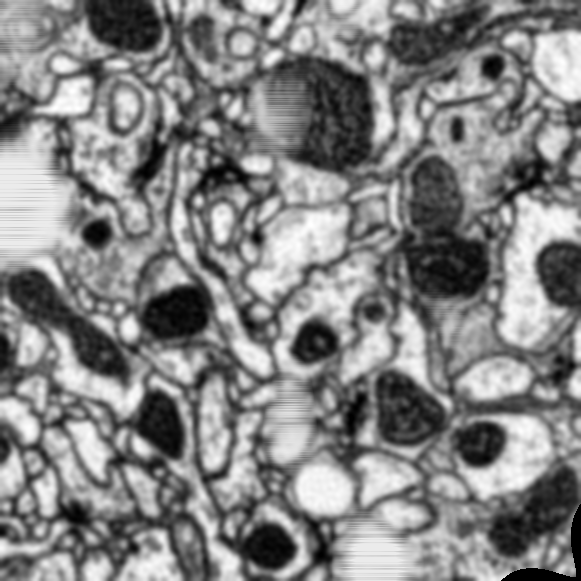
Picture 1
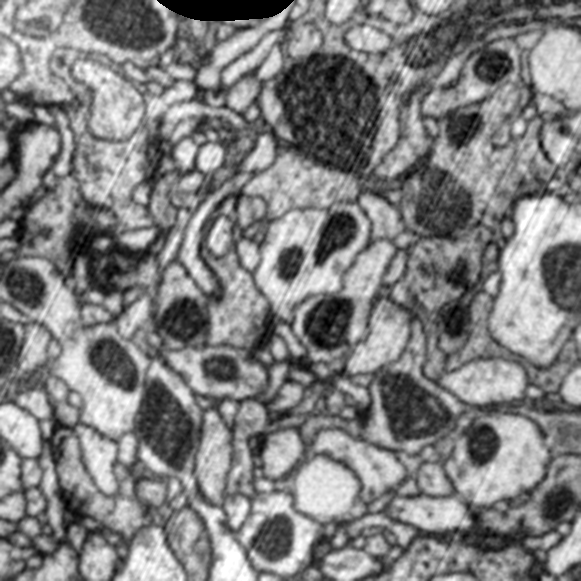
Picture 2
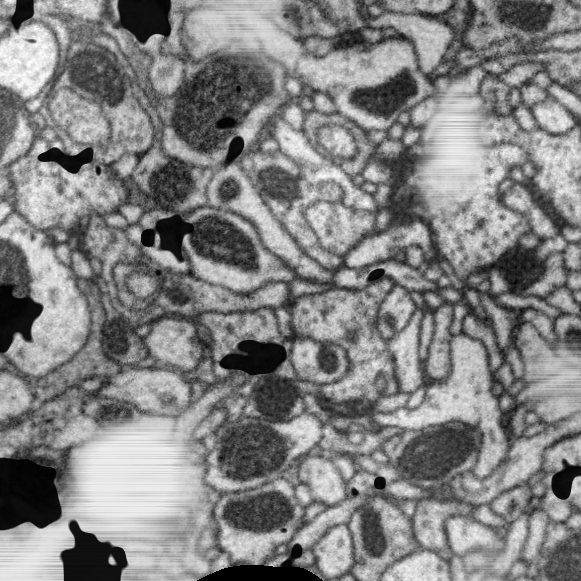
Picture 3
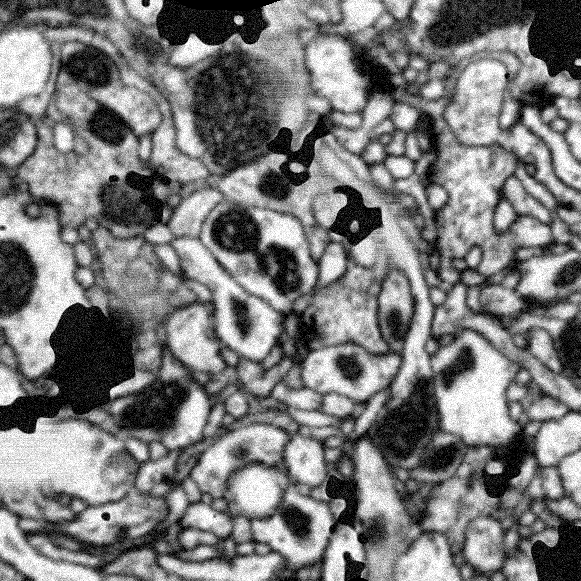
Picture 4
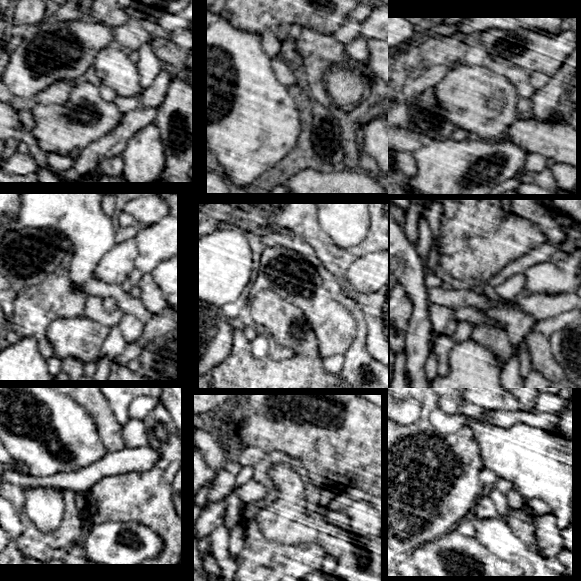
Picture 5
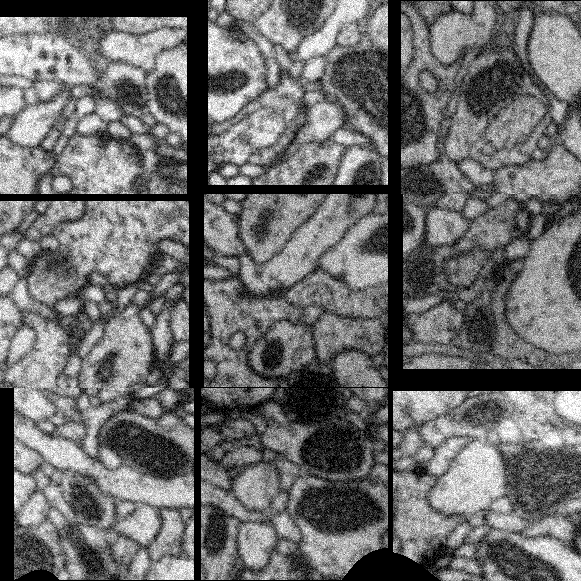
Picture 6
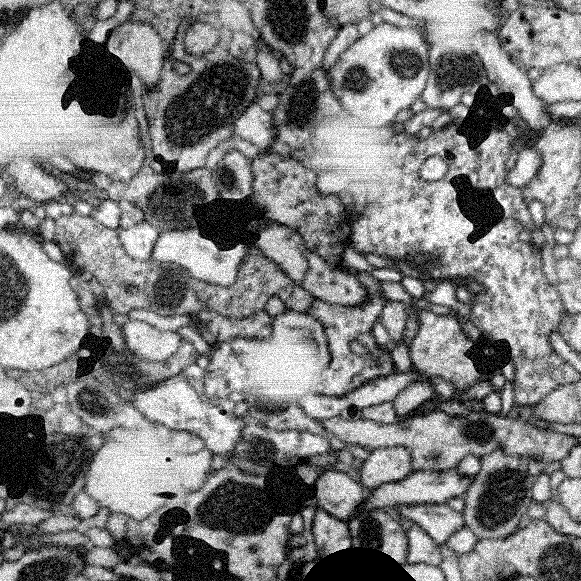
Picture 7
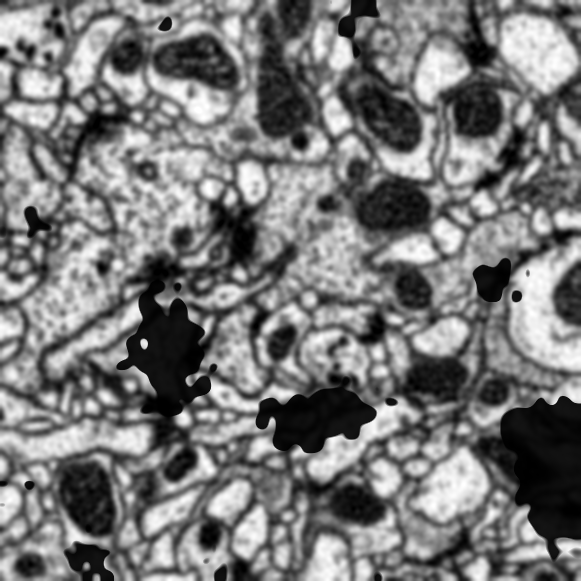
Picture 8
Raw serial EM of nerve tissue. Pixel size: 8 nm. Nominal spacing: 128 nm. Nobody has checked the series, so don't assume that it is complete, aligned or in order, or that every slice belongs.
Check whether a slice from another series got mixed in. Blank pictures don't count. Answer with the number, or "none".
none

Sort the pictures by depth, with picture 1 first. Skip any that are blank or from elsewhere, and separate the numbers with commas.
1, 2, 4, 5, 3, 6, 7, 8

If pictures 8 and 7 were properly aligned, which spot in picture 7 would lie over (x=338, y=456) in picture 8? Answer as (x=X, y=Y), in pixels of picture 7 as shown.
(x=242, y=456)

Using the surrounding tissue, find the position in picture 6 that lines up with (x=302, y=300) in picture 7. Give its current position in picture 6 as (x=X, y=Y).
(x=288, y=300)

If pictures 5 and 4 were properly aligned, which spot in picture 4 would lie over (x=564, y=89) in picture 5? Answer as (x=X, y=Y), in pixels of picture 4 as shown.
(x=183, y=459)

